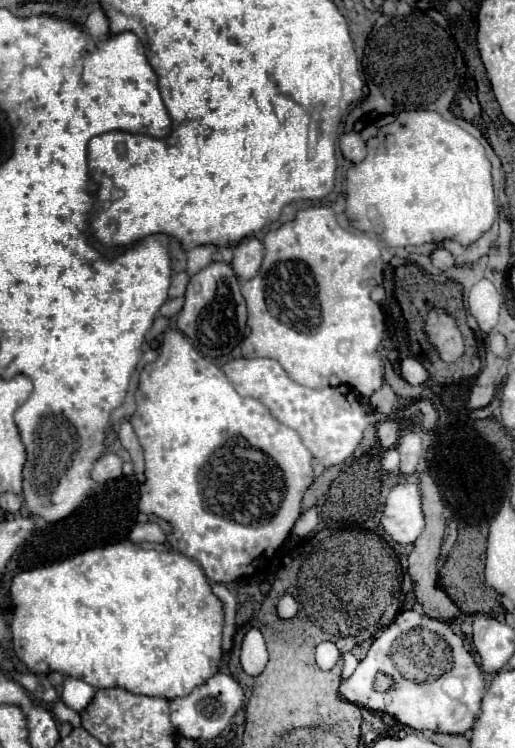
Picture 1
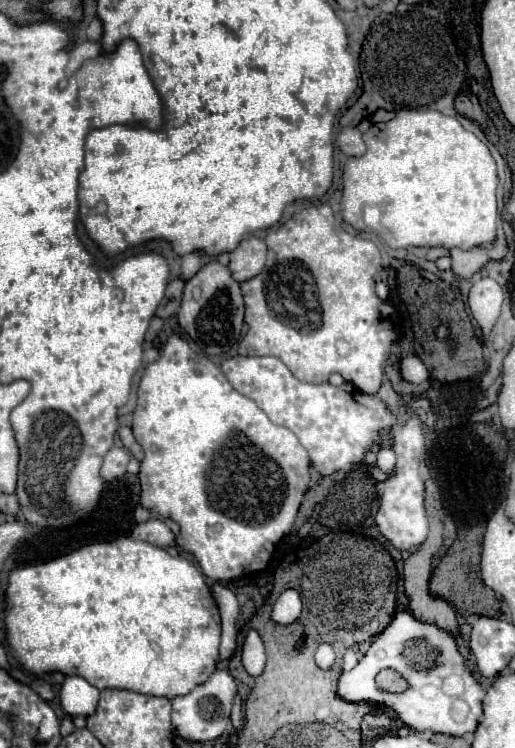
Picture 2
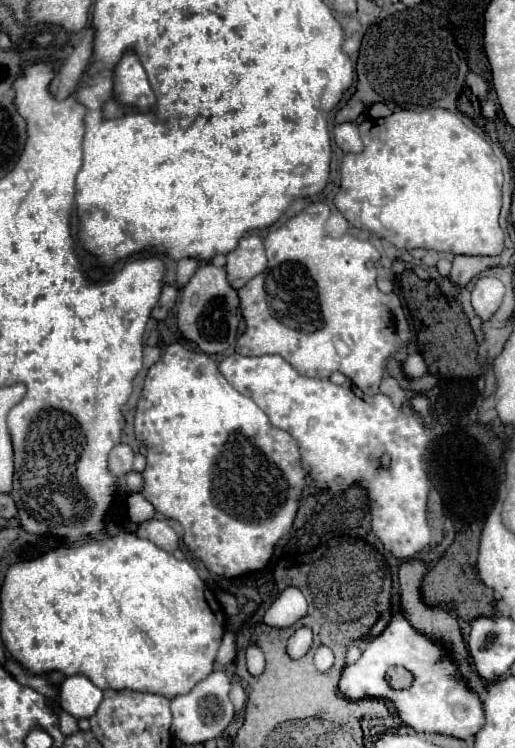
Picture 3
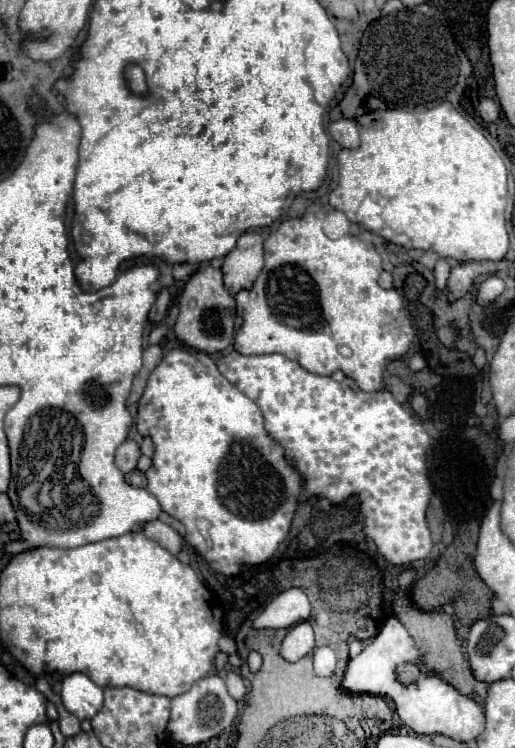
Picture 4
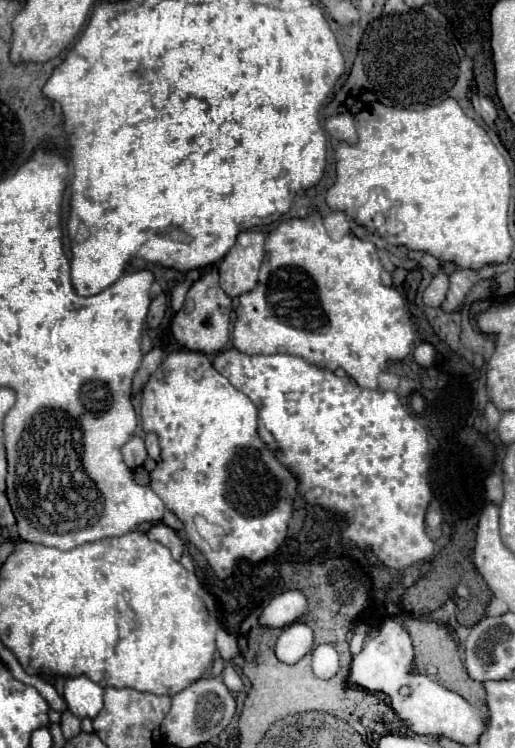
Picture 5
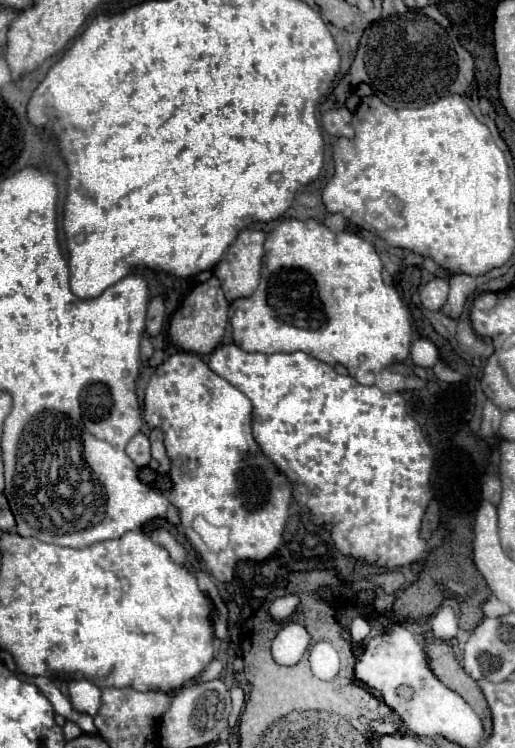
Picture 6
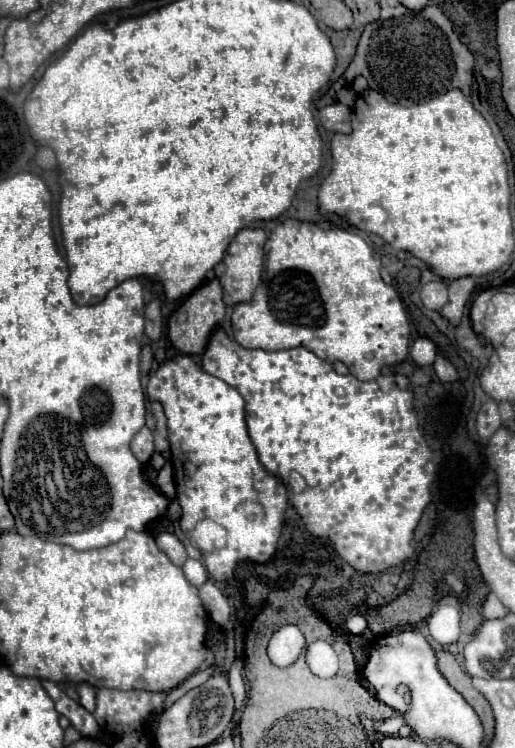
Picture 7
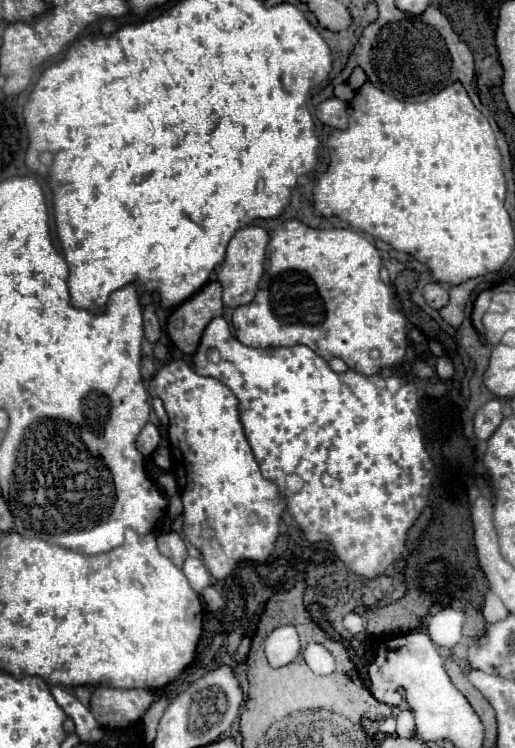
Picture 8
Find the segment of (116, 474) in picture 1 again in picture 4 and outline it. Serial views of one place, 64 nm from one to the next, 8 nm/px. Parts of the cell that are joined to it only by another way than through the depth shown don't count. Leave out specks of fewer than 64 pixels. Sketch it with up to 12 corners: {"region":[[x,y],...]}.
{"region":[[134,440],[116,450],[116,464],[124,474],[136,468],[140,446]]}

